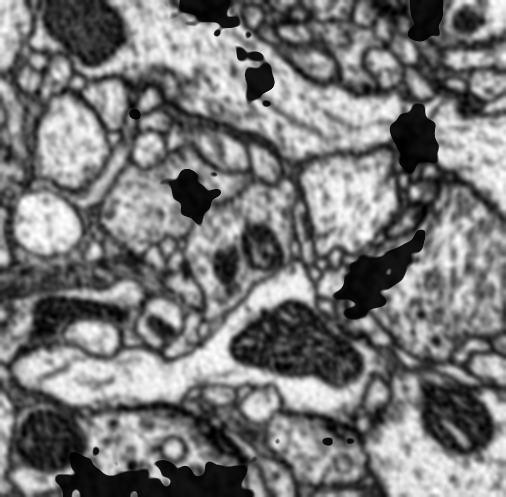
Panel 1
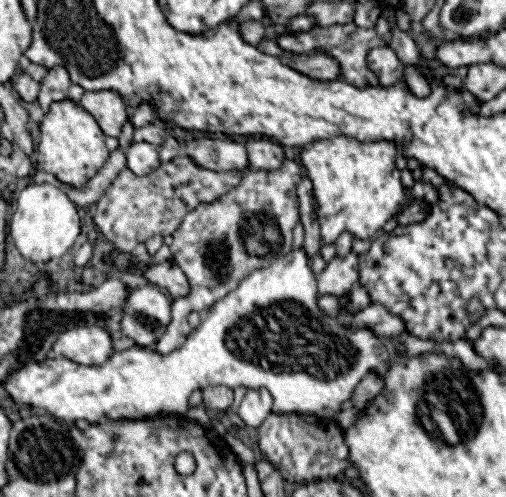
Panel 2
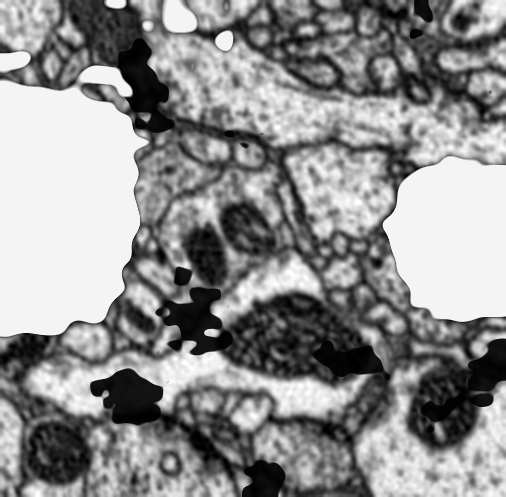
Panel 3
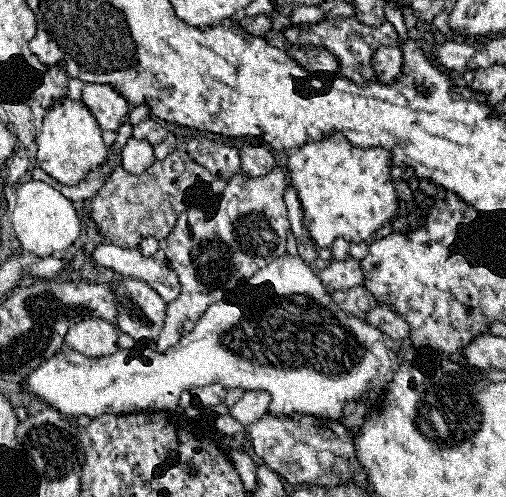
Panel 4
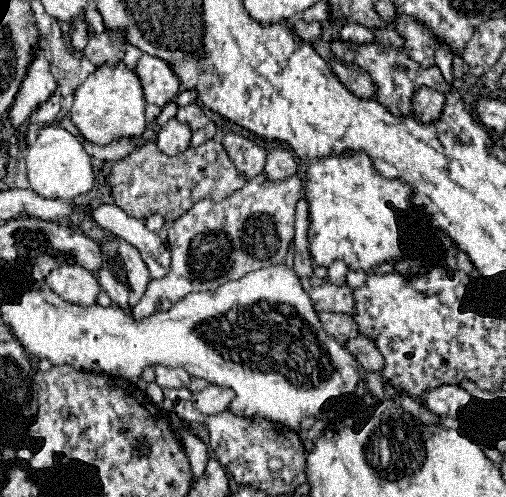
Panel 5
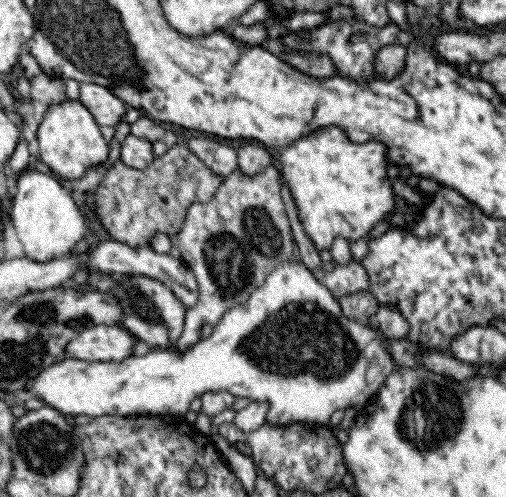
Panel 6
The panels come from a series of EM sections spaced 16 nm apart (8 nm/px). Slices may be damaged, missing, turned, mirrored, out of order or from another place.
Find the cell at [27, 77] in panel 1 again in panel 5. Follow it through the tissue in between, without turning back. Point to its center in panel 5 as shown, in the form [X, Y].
[79, 37]

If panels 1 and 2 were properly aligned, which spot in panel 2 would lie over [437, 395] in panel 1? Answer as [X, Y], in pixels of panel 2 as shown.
[436, 381]

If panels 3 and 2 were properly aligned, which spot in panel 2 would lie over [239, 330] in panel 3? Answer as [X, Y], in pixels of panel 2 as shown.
[239, 328]

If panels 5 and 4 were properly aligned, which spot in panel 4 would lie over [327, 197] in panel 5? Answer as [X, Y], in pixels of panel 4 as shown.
[312, 183]

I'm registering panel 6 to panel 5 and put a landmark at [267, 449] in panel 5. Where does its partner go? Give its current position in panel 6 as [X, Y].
[304, 451]

